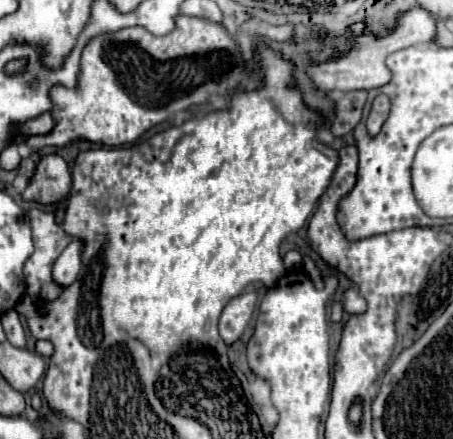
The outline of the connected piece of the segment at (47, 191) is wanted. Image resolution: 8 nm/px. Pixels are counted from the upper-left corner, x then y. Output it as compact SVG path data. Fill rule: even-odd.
M51 153L43 155L35 167L35 173L23 191L25 201L39 201L39 203L55 203L63 201L71 187L71 175L67 163Z

